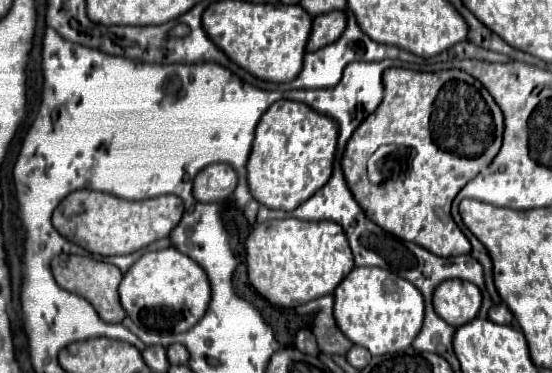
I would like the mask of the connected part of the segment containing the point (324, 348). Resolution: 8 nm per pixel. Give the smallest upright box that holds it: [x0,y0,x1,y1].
[299,294,351,354]

